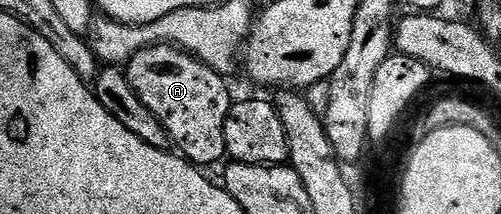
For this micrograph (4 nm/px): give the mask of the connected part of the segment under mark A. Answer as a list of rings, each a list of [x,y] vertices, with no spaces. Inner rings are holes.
[[[158,43],[134,53],[126,65],[126,75],[141,102],[162,122],[174,148],[176,144],[175,151],[189,164],[205,166],[225,159],[224,127],[234,103],[225,77],[181,48]]]

